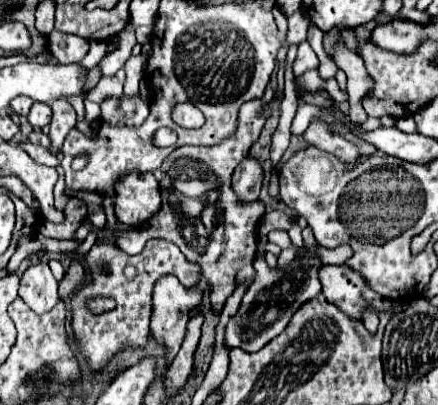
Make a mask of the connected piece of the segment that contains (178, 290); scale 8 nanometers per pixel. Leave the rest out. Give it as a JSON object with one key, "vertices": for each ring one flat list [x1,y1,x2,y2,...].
{"vertices":[[161,277,159,279,159,285,155,285,155,293,153,293,153,317,151,317,151,335,153,335,153,339,159,345,163,345,167,365,171,365,171,361,179,353,181,343,183,343,183,337,185,337,185,325,189,321,189,311,193,311,201,303,205,291,207,291,207,283,203,283,203,287,195,287,193,291,185,291,185,287,179,285,177,277]]}

